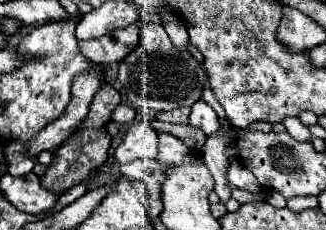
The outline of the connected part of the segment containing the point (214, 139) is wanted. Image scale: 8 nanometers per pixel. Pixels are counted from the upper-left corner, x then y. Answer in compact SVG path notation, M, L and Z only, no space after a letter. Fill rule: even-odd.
M232 129L232 131L218 131L214 135L210 135L202 147L202 159L206 163L206 167L210 169L212 177L214 177L214 191L218 193L220 201L226 203L230 199L230 183L226 179L226 171L228 171L228 163L224 163L224 143L236 139L240 133L240 129Z

